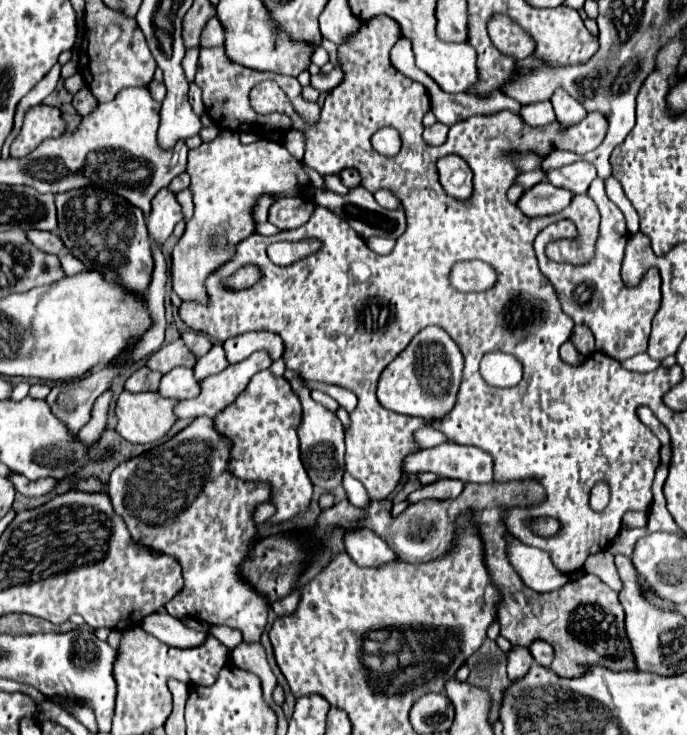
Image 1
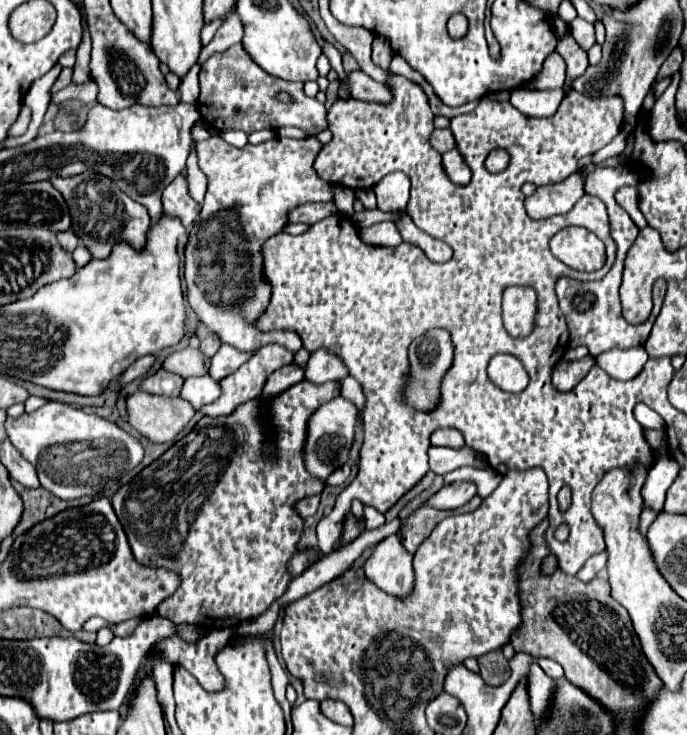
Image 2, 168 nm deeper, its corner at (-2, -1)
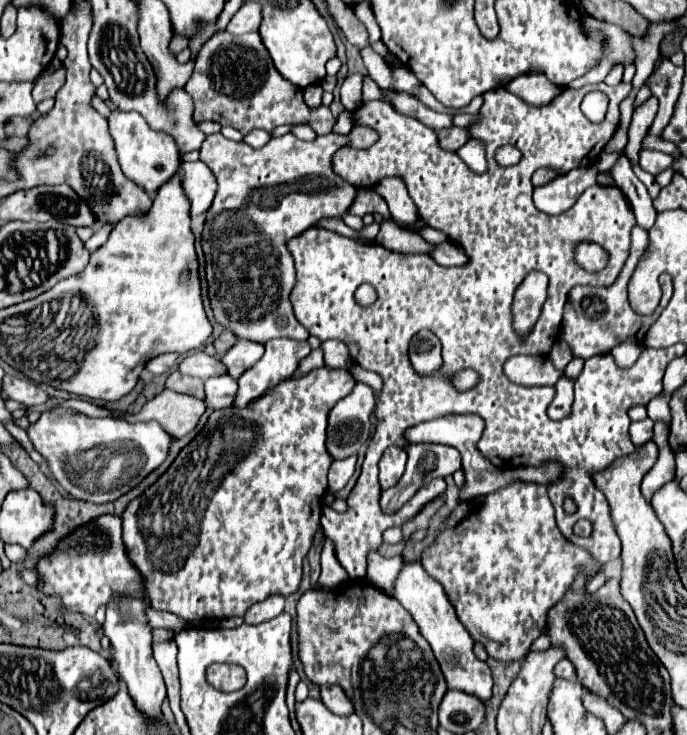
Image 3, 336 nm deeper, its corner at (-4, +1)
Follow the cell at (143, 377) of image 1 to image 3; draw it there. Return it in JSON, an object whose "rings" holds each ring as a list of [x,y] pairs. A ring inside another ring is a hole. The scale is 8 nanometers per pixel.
{"rings":[[[174,371],[168,377],[166,387],[174,389],[174,391],[180,391],[180,393],[190,393],[190,395],[194,395],[198,399],[204,399],[204,381],[196,379],[196,377],[186,377],[180,371]]]}

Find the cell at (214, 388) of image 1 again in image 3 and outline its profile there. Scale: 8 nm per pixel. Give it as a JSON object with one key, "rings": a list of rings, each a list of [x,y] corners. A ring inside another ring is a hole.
{"rings":[[[272,339],[266,343],[264,357],[244,371],[244,375],[238,379],[238,395],[236,395],[236,407],[246,407],[246,403],[258,399],[264,395],[264,391],[276,387],[278,383],[290,379],[294,371],[298,369],[300,361],[310,353],[308,341],[296,341],[296,339]]]}

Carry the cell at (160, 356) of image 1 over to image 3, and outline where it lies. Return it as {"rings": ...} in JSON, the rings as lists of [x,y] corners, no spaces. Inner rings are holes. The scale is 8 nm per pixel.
{"rings":[[[196,351],[196,353],[188,355],[180,363],[178,369],[180,369],[182,375],[200,377],[200,379],[208,379],[208,377],[216,377],[216,375],[224,375],[226,373],[226,365],[220,359],[214,359],[214,357],[206,355],[204,351]]]}

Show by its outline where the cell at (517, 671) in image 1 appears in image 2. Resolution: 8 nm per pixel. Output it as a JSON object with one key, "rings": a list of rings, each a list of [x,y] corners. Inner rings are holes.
{"rings":[[[536,661],[530,663],[530,671],[526,675],[526,685],[528,685],[528,697],[530,697],[530,707],[534,711],[534,717],[544,717],[548,707],[550,707],[550,693],[554,687],[554,679],[550,679]]]}

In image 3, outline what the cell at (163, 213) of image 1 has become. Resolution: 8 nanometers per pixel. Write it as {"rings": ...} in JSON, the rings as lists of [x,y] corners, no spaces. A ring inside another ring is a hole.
{"rings":[[[182,163],[182,187],[192,201],[192,217],[208,211],[216,195],[216,185],[216,177],[206,163]]]}

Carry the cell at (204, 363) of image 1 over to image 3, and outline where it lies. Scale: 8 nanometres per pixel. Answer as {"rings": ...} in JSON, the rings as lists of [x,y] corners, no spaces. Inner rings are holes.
{"rings":[[[238,339],[236,345],[228,353],[222,355],[222,361],[228,367],[228,375],[240,377],[242,371],[250,369],[262,355],[264,355],[264,345],[262,343]]]}

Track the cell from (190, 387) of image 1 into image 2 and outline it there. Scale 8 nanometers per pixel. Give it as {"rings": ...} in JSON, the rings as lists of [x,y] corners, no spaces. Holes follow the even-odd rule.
{"rings":[[[196,375],[196,377],[188,377],[184,379],[180,397],[190,401],[194,405],[194,409],[200,409],[206,403],[212,403],[218,397],[220,389],[218,383],[210,377],[210,375]]]}

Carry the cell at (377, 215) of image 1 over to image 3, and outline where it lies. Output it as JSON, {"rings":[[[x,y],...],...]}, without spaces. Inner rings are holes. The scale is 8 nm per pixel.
{"rings":[[[444,243],[436,247],[436,255],[432,255],[432,259],[436,259],[436,263],[444,265],[444,267],[460,267],[468,263],[468,255],[464,253],[464,249],[456,243]]]}

